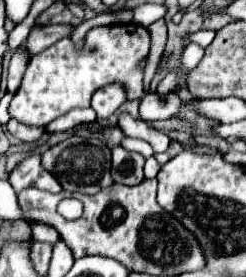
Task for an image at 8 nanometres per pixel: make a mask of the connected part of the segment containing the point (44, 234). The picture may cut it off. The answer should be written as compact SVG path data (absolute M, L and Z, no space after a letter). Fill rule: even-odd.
M39 221L31 223L31 231L33 231L33 239L37 239L37 241L47 241L47 243L53 245L59 239L59 233L53 231L51 225L45 225L45 223L39 223Z

